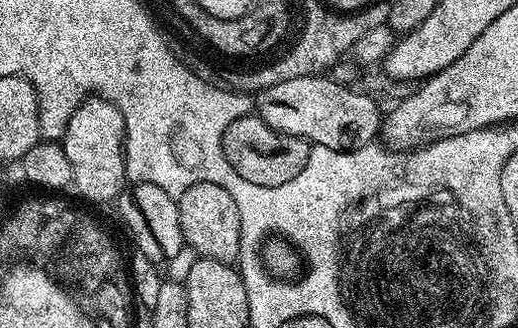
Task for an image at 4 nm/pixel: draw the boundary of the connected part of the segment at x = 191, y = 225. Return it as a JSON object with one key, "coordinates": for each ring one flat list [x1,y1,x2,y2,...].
{"coordinates":[[193,182,191,188,187,188,187,192,177,198,177,207,179,228,183,228,183,240,190,251,194,250,194,255,230,264,238,261,243,250,241,217,227,188,219,188,219,184]]}

